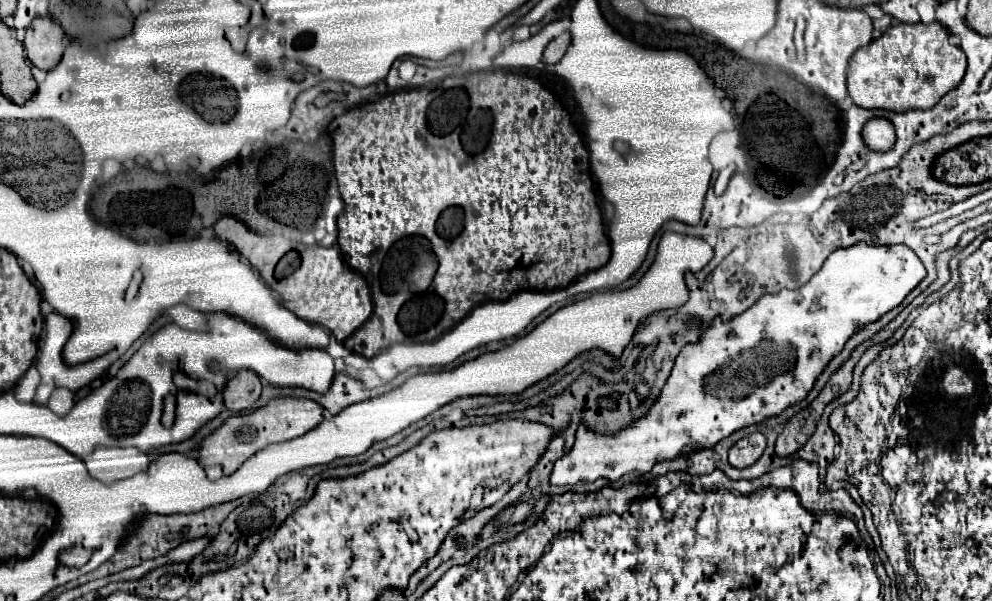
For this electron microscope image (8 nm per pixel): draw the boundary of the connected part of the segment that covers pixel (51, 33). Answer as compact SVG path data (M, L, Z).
M49 16L35 18L25 32L25 50L27 58L39 70L51 70L59 64L63 56L63 28L55 24Z

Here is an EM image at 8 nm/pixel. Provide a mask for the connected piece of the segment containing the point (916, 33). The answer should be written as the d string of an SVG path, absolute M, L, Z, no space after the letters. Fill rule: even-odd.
M893 24L881 38L859 48L847 68L847 90L855 106L867 110L929 110L965 76L967 58L949 42L949 32L939 24Z

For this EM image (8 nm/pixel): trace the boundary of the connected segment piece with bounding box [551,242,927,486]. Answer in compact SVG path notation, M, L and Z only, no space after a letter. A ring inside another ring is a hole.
M857 242L849 248L835 250L807 284L795 290L765 294L759 298L759 302L731 322L717 318L713 326L709 326L707 338L693 346L685 346L675 360L661 396L645 418L615 434L597 434L589 432L585 426L579 426L573 450L555 462L551 486L573 486L577 482L593 482L597 478L615 482L631 472L645 474L655 464L677 458L689 442L701 444L703 448L713 448L719 440L731 436L735 430L779 416L783 410L807 398L829 360L843 350L853 334L857 334L865 324L875 322L889 310L897 308L925 276L927 270L919 256L903 244L869 246L865 242Z

